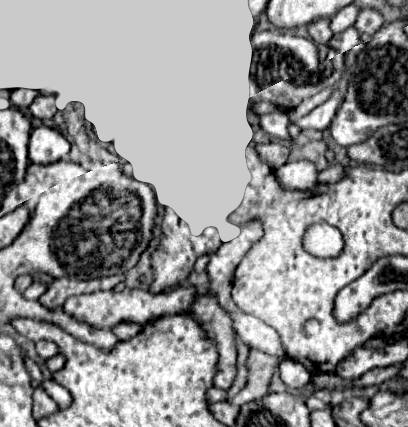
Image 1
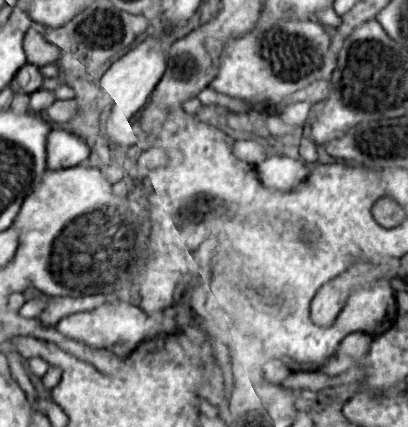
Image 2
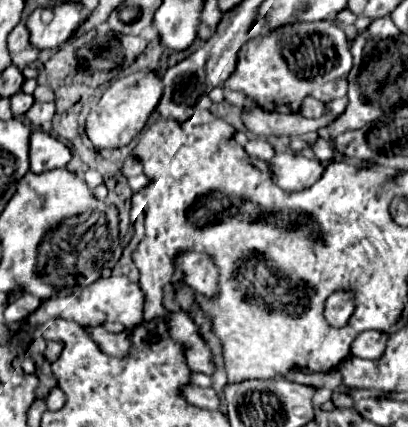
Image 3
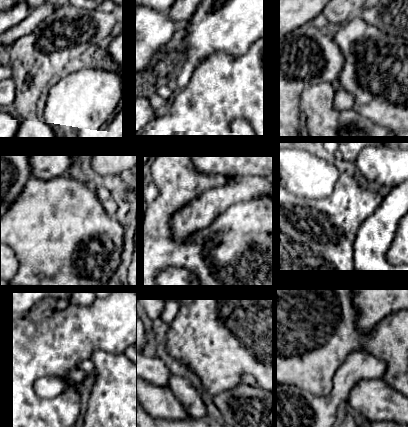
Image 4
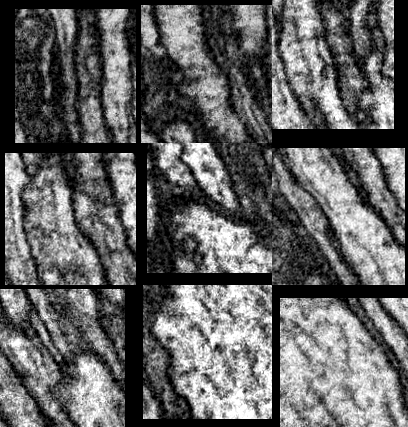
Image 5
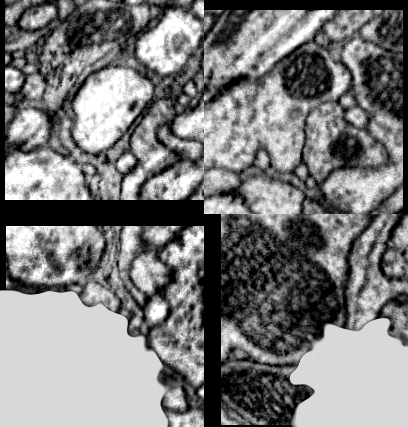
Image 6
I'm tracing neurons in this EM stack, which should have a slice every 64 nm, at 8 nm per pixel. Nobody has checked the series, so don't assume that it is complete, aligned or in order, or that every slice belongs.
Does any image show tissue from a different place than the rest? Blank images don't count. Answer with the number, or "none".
5

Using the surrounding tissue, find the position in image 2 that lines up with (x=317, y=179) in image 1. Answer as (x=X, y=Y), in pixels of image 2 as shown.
(x=296, y=175)

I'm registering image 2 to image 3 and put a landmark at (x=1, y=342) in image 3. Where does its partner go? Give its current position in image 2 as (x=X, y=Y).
(x=16, y=341)

